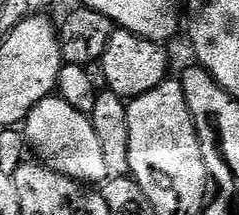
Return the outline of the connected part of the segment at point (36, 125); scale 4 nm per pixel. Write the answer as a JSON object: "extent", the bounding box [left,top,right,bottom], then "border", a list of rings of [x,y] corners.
{"extent":[23,96,111,185],"border":[[[60,96],[45,97],[32,108],[23,123],[23,134],[33,155],[49,169],[89,185],[108,180],[111,167],[106,163],[92,121]]]}

